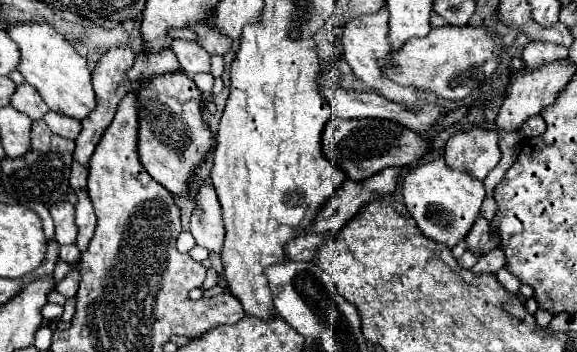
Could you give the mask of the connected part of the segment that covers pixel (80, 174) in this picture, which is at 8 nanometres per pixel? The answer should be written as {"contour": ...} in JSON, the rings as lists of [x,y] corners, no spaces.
{"contour":[[[73,161],[73,165],[71,165],[71,187],[75,191],[83,189],[85,181],[87,181],[87,169],[83,165],[79,165],[77,161]]]}

